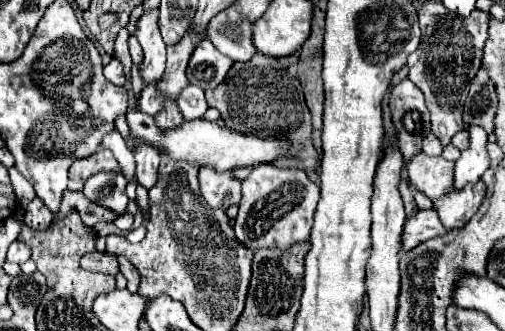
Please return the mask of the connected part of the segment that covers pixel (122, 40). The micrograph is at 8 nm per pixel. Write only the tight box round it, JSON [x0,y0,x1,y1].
[115,29,131,81]

